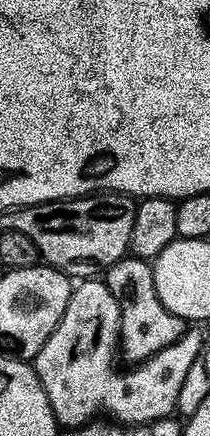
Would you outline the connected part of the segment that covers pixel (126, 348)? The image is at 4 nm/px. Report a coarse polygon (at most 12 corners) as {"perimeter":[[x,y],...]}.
{"perimeter":[[125,257],[102,281],[120,310],[119,354],[135,365],[186,321],[162,305],[152,263]]}

